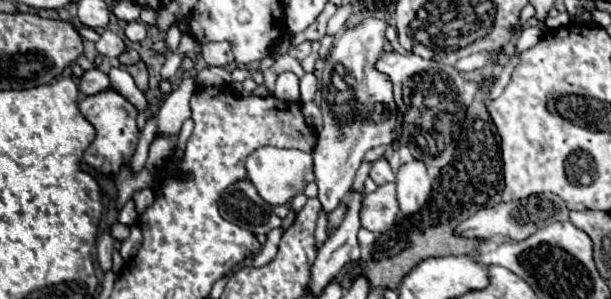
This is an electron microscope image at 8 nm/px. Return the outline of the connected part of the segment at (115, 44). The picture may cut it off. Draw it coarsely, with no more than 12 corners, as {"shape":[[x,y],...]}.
{"shape":[[104,31],[95,43],[97,52],[118,57],[124,49],[122,37]]}

